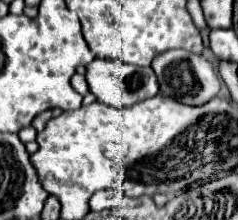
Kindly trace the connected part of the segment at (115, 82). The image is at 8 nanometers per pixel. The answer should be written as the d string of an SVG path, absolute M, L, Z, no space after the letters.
M94 59L86 67L86 81L88 81L90 93L94 93L100 103L112 105L112 107L130 107L158 93L158 83L152 67L136 67L120 61L110 61L110 59Z

